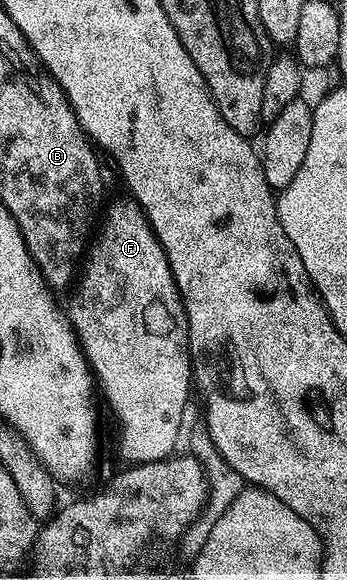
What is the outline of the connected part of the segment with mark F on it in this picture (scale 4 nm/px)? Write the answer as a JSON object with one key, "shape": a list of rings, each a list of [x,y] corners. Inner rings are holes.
{"shape":[[[133,198],[126,199],[113,201],[108,206],[107,213],[103,216],[103,221],[101,221],[102,216],[98,221],[97,231],[86,249],[85,259],[81,264],[81,275],[77,280],[79,293],[75,296],[76,308],[70,309],[69,316],[73,321],[73,327],[79,342],[83,345],[83,353],[91,366],[91,371],[98,387],[101,389],[101,394],[102,396],[104,394],[107,398],[108,404],[115,411],[116,418],[119,419],[119,450],[124,458],[127,459],[127,462],[136,465],[148,464],[154,460],[166,460],[176,451],[175,443],[179,440],[179,427],[183,424],[183,411],[187,408],[187,399],[190,398],[191,392],[193,393],[193,373],[191,370],[191,351],[187,345],[187,319],[183,309],[183,299],[180,298],[179,291],[175,285],[173,270],[169,270],[169,262],[165,258],[165,250],[161,246],[159,239],[155,237],[155,231],[151,229],[151,223],[148,222],[146,214],[143,213],[142,206]]]}

